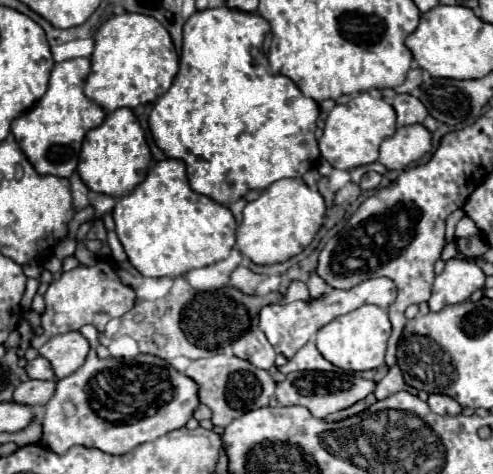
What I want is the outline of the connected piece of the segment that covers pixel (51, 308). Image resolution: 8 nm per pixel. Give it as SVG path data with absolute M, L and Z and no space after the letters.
M97 260L97 264L91 268L77 266L71 272L63 272L61 278L49 284L45 292L45 310L41 314L43 334L35 336L31 340L31 346L39 350L41 344L45 344L49 338L63 332L79 330L85 324L93 324L99 332L103 332L105 324L111 318L123 316L133 308L133 304L135 304L135 292L119 280L119 276L115 274L115 268L109 262Z

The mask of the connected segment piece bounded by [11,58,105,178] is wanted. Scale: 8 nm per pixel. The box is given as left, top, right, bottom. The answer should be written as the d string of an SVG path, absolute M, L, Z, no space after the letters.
M71 58L61 64L55 64L45 96L11 124L11 132L17 144L21 146L21 150L25 152L25 156L37 168L39 174L69 178L77 168L81 142L85 134L91 128L101 126L105 120L103 108L83 94L83 84L89 72L89 58Z

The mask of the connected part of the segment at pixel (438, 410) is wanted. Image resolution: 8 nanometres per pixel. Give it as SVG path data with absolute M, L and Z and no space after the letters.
M429 394L429 408L435 414L461 414L461 406L449 398L449 396L439 396L439 394Z

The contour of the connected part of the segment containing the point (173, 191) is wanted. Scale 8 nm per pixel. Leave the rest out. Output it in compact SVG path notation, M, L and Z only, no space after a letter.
M163 160L113 208L115 232L139 274L177 278L189 270L225 260L235 246L235 220L227 206L191 190L183 160Z

